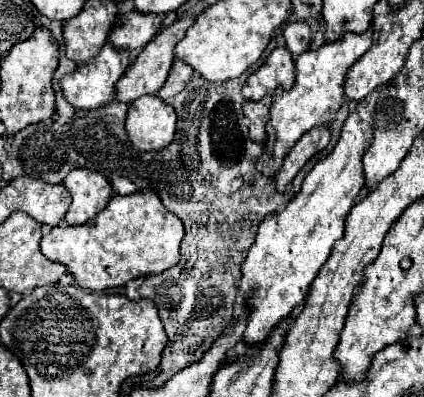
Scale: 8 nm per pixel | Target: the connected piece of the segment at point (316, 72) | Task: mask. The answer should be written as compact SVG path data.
M373 25L365 33L345 33L341 39L321 45L315 51L305 51L295 57L295 85L289 91L275 91L271 105L271 121L267 123L267 143L265 153L259 159L259 171L265 175L275 175L283 163L285 153L299 141L303 133L319 125L331 125L339 107L345 101L345 77L355 61L371 47Z

